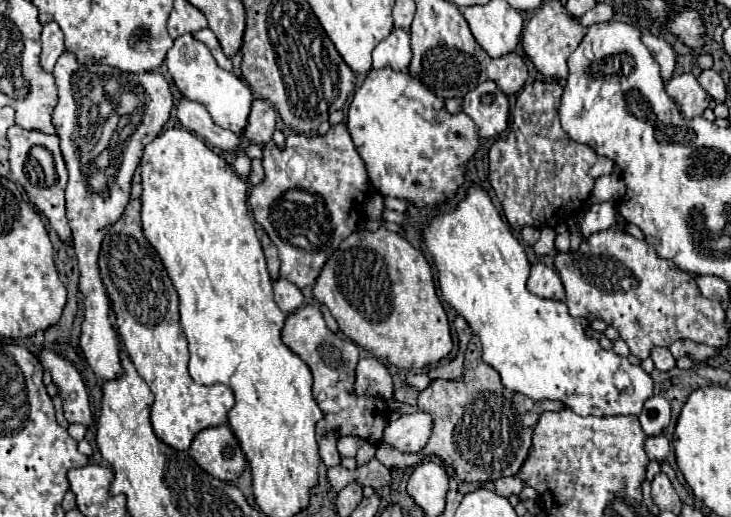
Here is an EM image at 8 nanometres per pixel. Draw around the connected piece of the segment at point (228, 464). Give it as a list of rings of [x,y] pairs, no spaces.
[[[229,425],[199,431],[189,453],[201,469],[227,483],[235,481],[247,467],[245,453]]]

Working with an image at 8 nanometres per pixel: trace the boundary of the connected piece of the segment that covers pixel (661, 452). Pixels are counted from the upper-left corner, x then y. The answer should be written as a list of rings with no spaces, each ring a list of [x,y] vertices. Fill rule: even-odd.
[[[665,433],[647,437],[647,441],[645,441],[645,453],[649,455],[649,459],[663,461],[663,459],[667,459],[669,451],[671,451],[671,449],[669,449],[669,439],[665,437]]]

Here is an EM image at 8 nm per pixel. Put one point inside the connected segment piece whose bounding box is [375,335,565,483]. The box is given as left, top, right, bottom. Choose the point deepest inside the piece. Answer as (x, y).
(483, 431)

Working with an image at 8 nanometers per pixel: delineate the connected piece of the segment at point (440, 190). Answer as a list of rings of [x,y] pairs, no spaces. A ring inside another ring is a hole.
[[[393,69],[369,71],[365,83],[353,95],[347,129],[367,165],[371,185],[381,195],[405,199],[417,207],[433,207],[447,201],[463,183],[465,163],[479,147],[475,123],[465,113],[451,115],[445,109],[445,103],[435,97],[435,93],[431,93],[417,77]]]

